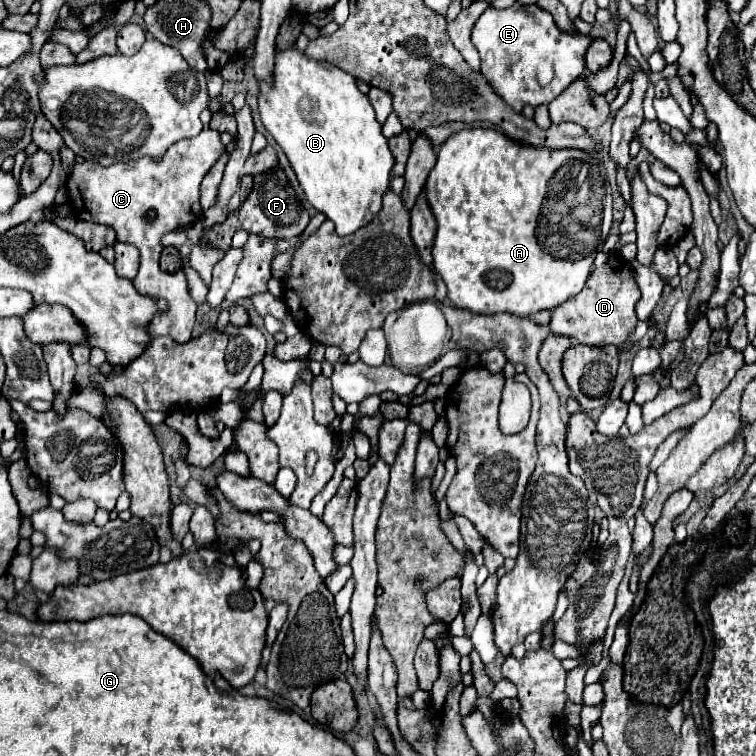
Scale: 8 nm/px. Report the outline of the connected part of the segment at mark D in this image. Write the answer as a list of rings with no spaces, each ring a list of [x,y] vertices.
[[[598,252],[594,260],[594,270],[586,280],[582,292],[566,300],[566,304],[560,304],[552,312],[552,320],[548,326],[552,334],[574,338],[580,344],[592,344],[598,348],[612,344],[620,348],[638,322],[634,312],[638,300],[640,300],[640,288],[632,276],[630,262],[626,262],[620,254],[614,252],[610,254]]]

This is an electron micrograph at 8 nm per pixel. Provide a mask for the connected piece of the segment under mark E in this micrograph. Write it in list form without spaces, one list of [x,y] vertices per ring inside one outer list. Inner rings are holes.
[[[516,2],[504,10],[488,6],[474,24],[472,42],[480,52],[480,72],[484,78],[492,84],[498,96],[502,96],[516,112],[522,112],[524,106],[536,108],[548,104],[580,78],[584,70],[584,54],[592,38],[580,32],[550,34],[534,6],[526,8]]]

